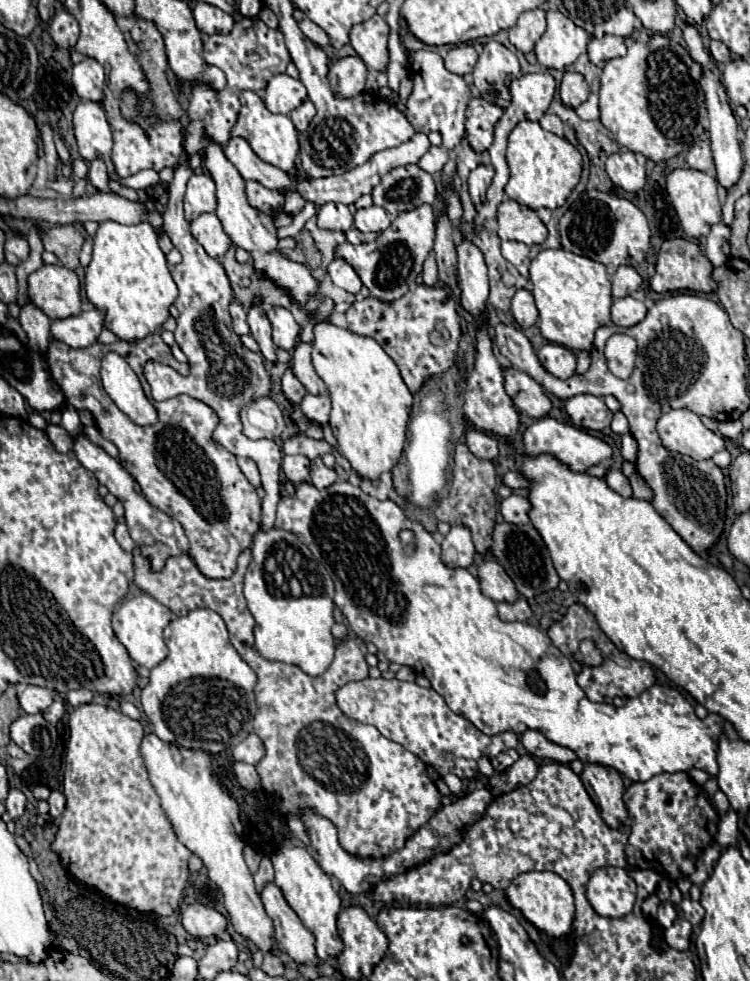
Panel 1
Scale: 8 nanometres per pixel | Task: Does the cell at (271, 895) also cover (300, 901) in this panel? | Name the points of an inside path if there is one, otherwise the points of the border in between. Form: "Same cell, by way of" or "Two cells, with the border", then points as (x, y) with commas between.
Two cells, with the border (274, 882), (283, 892), (285, 901), (289, 903), (291, 909), (301, 919), (302, 924), (315, 936), (317, 955), (323, 963)

